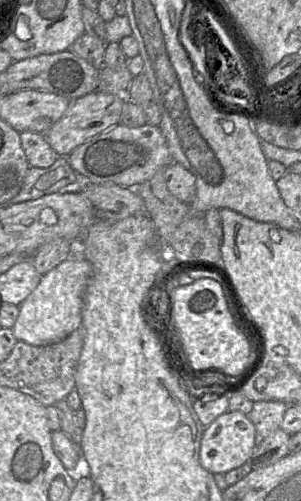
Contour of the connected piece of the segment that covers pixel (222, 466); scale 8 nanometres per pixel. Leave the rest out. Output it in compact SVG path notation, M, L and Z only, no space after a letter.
M227 411L204 428L200 444L200 464L212 474L226 474L249 462L256 448L255 426L242 412Z

